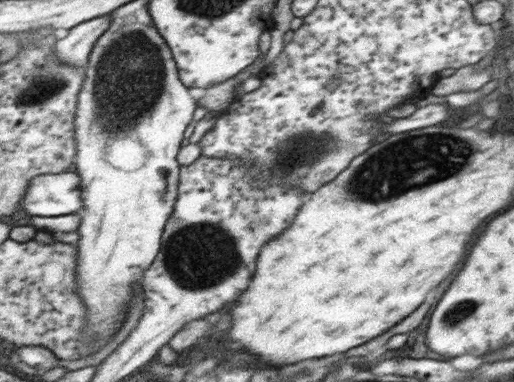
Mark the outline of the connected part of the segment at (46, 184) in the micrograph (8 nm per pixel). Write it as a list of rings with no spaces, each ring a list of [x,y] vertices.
[[[74,171],[64,174],[41,174],[34,177],[22,210],[30,216],[64,216],[82,208],[81,175]]]

